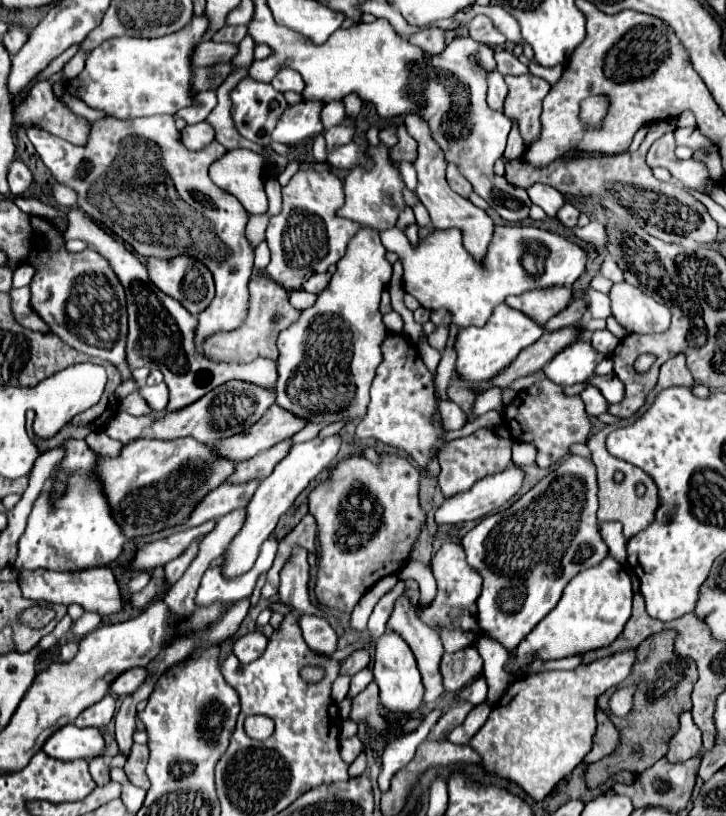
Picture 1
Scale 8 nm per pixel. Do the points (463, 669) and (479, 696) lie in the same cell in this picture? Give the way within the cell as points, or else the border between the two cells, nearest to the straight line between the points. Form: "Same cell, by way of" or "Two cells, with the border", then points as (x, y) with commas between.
Two cells, with the border (455, 695), (459, 693), (459, 691), (462, 691), (466, 686), (468, 686), (468, 684), (474, 682), (476, 678), (483, 676)

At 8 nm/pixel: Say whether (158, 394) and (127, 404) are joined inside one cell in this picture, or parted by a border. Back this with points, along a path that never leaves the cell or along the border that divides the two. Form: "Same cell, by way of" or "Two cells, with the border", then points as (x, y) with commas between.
Two cells, with the border (140, 388), (142, 398), (146, 400), (148, 406), (150, 406), (150, 408), (153, 411)

